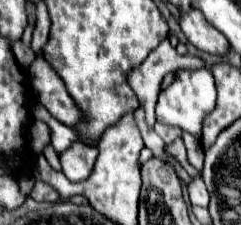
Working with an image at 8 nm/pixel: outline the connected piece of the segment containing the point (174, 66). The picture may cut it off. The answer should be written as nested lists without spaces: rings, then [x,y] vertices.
[[[166,38],[160,42],[158,48],[150,52],[150,56],[138,68],[130,72],[130,86],[138,94],[140,104],[146,108],[146,120],[150,122],[150,128],[156,122],[154,106],[160,94],[160,82],[164,74],[176,72],[178,68],[198,70],[198,68],[204,68],[204,60],[198,56],[190,56],[190,54],[180,56]]]

